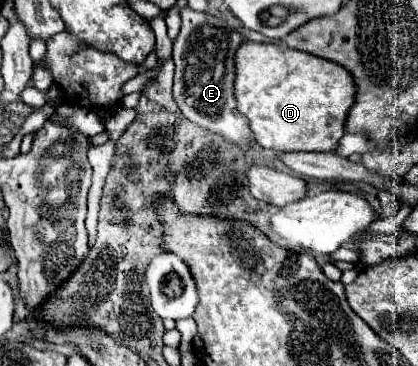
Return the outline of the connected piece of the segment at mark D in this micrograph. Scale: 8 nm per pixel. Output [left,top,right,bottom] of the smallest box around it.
[234,42,354,152]

